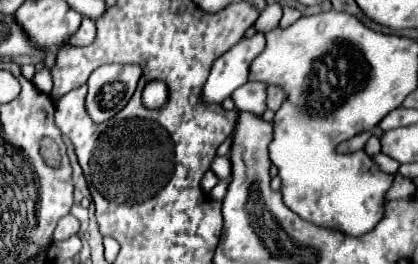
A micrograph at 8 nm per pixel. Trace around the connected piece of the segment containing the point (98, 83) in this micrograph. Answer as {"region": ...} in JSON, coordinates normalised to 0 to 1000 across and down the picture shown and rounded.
{"region":[[[249,246],[234,254],[211,299],[206,413],[225,466],[249,466],[273,443],[311,383],[330,299],[335,254],[325,246]]]}

